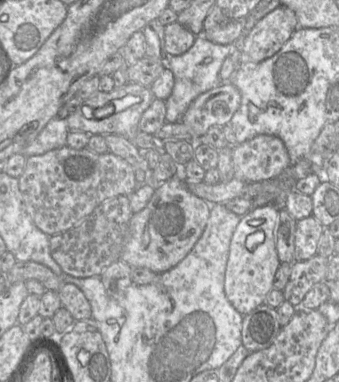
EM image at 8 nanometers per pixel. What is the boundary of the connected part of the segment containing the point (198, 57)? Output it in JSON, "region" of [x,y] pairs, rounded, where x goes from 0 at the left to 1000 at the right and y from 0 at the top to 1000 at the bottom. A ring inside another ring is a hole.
{"region":[[[581,92],[569,120],[537,144],[493,139],[478,152],[487,181],[507,186],[513,196],[513,228],[490,270],[490,319],[519,322],[555,285],[558,275],[593,246],[634,230],[649,220],[646,188],[664,152],[708,120],[708,107],[684,115],[634,115],[599,92]]]}

